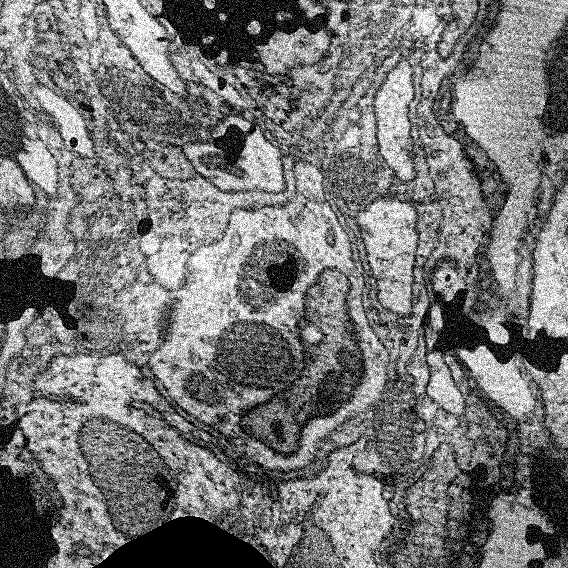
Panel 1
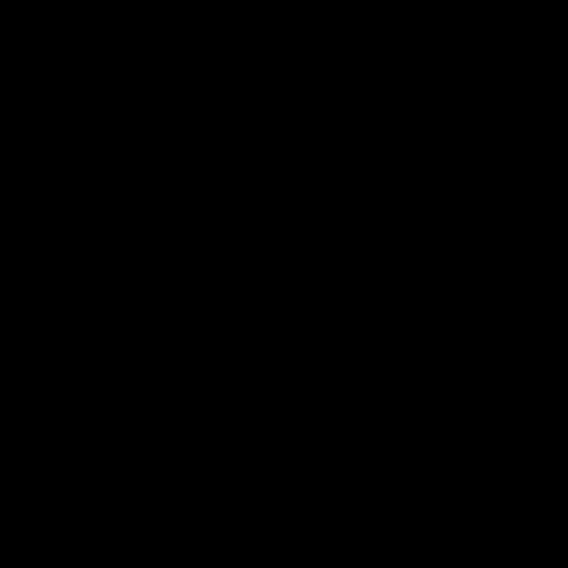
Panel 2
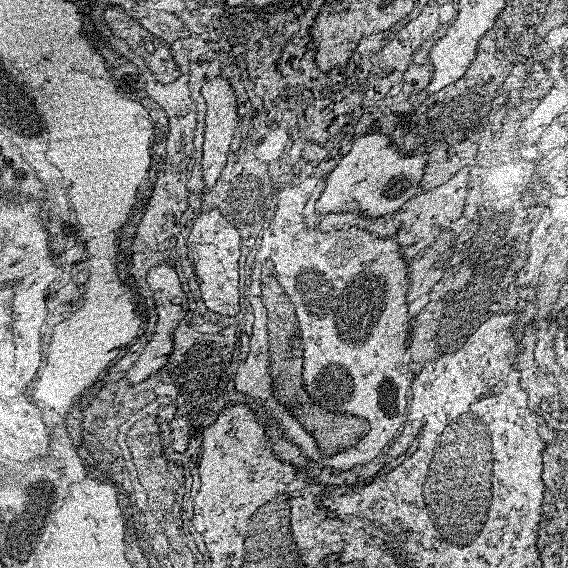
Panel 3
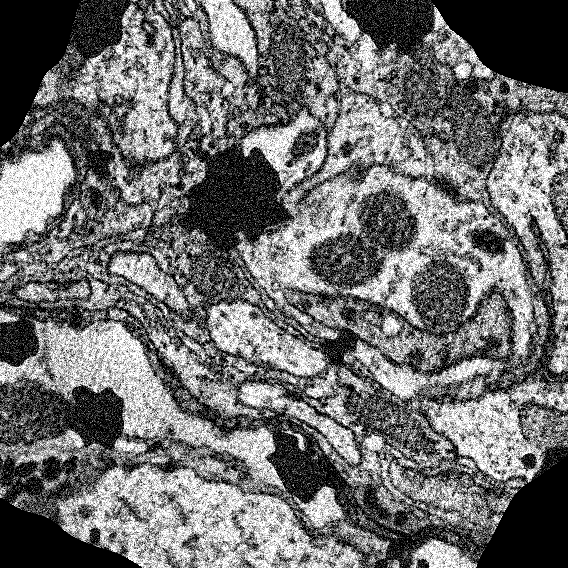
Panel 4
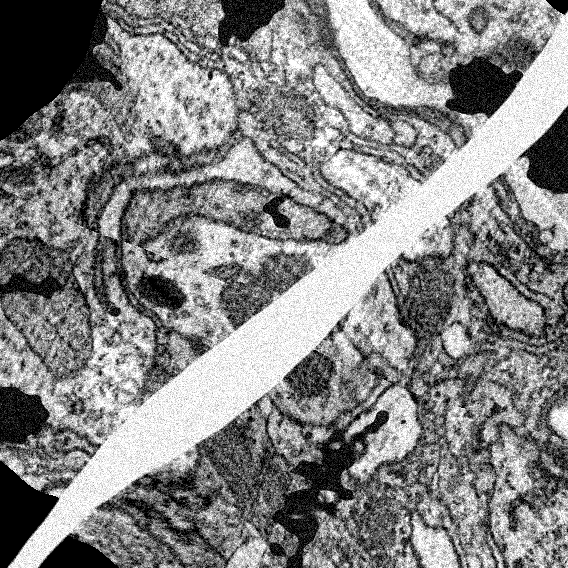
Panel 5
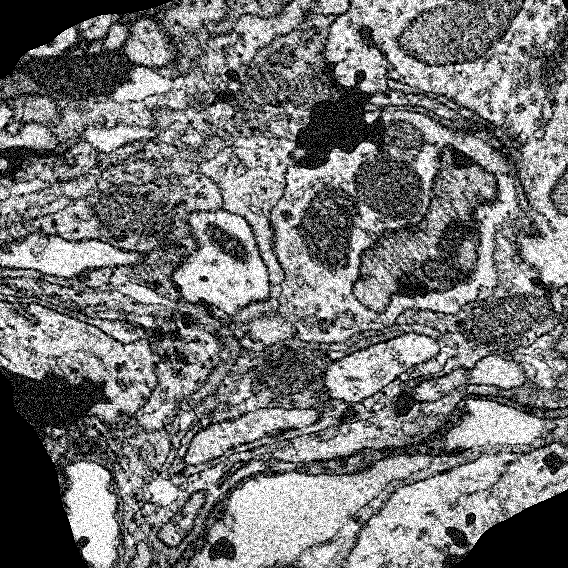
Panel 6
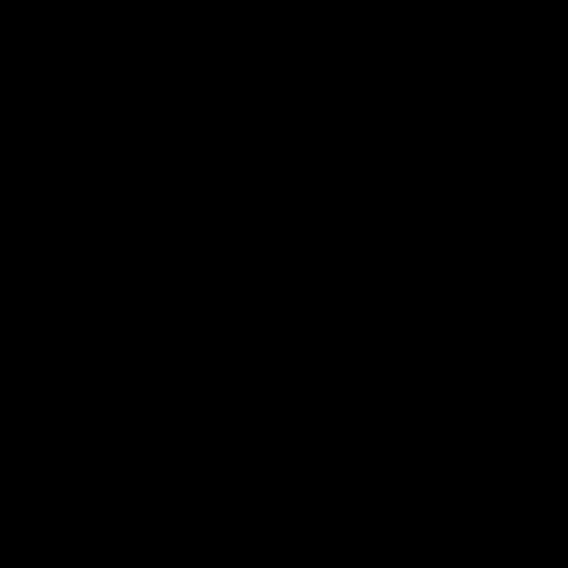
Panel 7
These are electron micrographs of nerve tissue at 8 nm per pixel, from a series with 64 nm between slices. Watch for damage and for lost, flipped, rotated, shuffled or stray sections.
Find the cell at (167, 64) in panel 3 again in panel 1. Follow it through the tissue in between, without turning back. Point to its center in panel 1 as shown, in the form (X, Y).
(465, 8)

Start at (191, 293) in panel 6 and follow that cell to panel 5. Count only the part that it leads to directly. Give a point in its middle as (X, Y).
(384, 433)

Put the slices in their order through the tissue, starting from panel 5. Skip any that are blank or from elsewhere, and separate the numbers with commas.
5, 3, 4, 1, 6

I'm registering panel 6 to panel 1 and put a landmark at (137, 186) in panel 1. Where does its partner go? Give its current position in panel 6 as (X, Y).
(196, 150)

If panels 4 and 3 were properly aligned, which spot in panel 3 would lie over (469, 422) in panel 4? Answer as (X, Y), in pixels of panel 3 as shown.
(234, 466)

